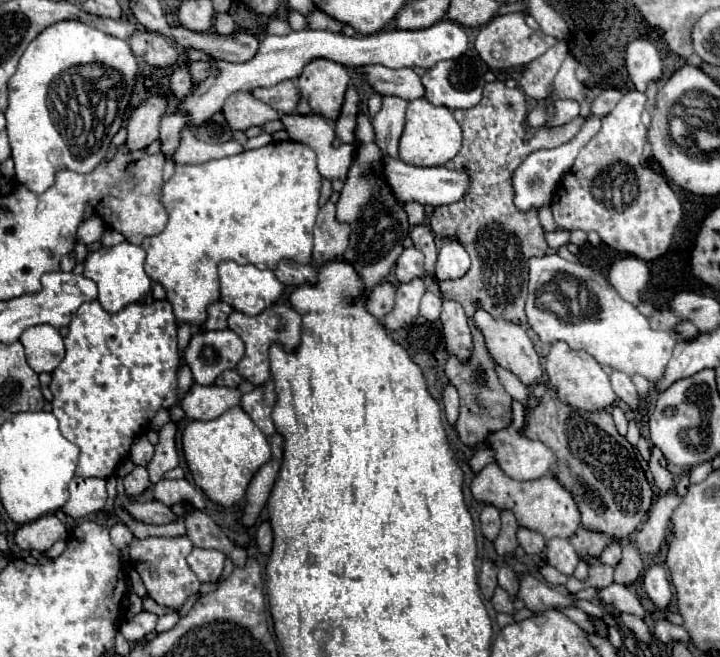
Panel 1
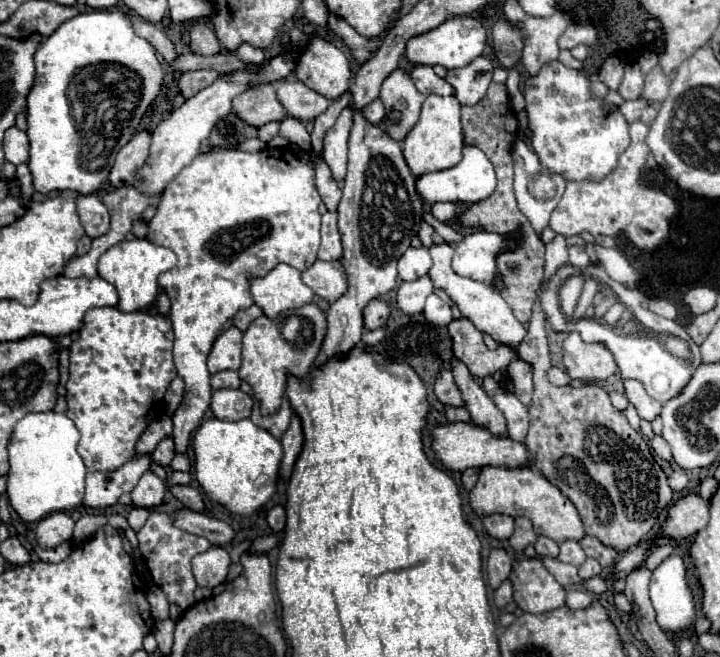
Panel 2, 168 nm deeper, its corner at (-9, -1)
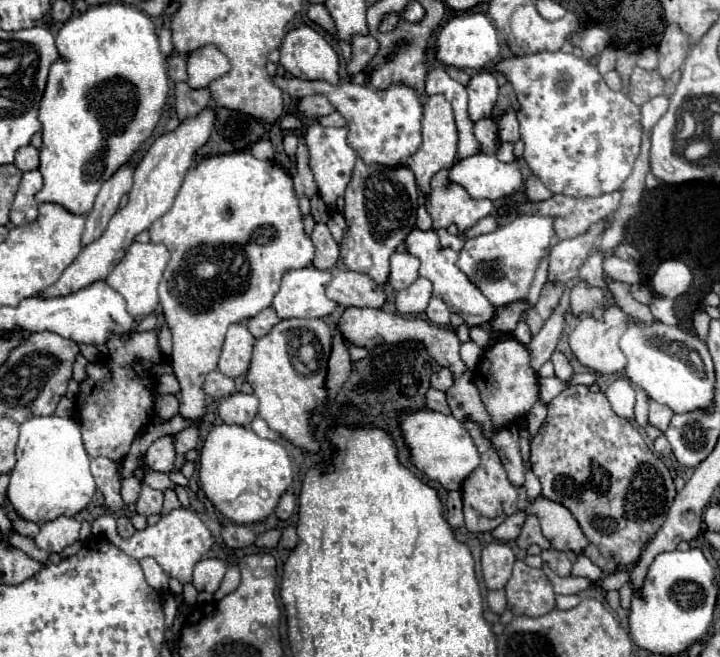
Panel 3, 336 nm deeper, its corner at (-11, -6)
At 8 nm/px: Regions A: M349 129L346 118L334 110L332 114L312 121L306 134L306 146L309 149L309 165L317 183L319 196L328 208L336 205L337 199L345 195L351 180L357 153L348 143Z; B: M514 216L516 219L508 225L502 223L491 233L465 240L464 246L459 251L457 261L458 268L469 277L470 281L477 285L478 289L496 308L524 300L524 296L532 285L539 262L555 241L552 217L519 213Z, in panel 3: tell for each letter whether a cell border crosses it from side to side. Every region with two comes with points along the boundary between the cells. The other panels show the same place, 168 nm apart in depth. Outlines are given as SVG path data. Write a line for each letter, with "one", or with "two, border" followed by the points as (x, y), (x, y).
A: two, border (316, 121), (330, 126), (346, 126)
B: one

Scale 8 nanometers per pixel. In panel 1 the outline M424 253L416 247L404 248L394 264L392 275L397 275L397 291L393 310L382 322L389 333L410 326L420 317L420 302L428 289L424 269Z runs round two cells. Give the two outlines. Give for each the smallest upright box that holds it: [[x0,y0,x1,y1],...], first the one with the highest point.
[[392,247,427,283],[382,278,428,333]]

